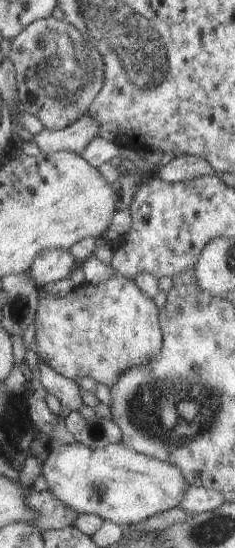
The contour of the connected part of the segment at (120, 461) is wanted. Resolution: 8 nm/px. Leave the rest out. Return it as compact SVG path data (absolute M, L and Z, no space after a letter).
M73 442L59 444L42 464L48 491L75 514L95 514L104 522L131 526L179 506L189 484L177 466L149 458L122 443L91 449Z

